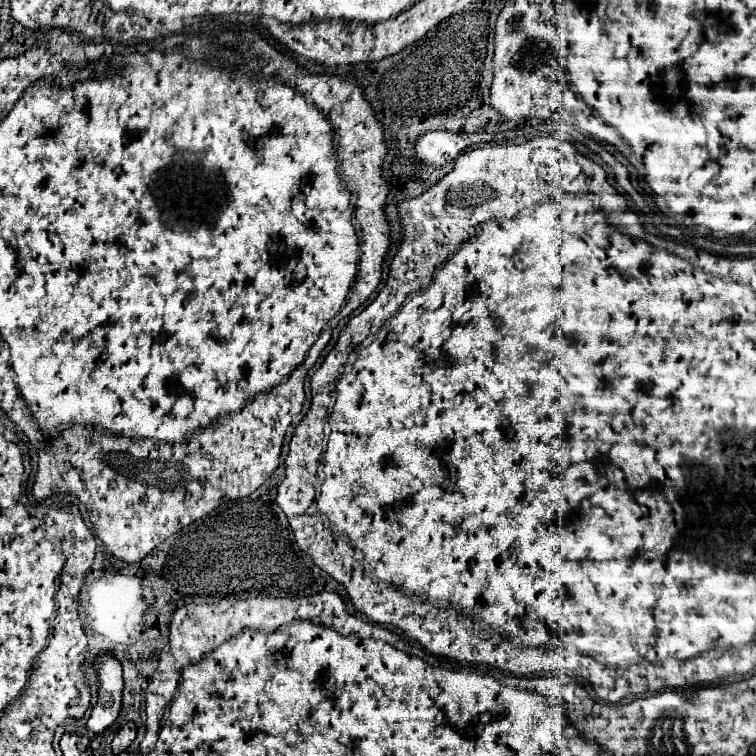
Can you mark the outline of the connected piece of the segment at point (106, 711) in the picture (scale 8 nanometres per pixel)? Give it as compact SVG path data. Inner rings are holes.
M101 655L97 657L95 665L101 687L97 705L91 709L91 717L85 723L85 727L91 733L103 733L107 727L113 725L121 711L121 693L123 693L123 673L121 663L115 657Z

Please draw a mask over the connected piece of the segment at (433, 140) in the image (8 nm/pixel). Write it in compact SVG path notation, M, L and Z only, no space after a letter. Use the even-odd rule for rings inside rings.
M431 131L417 139L415 149L417 149L417 157L423 163L441 167L441 165L457 159L471 145L491 143L495 139L497 139L497 135L487 135L487 133L469 135L469 133L451 133L451 131Z

